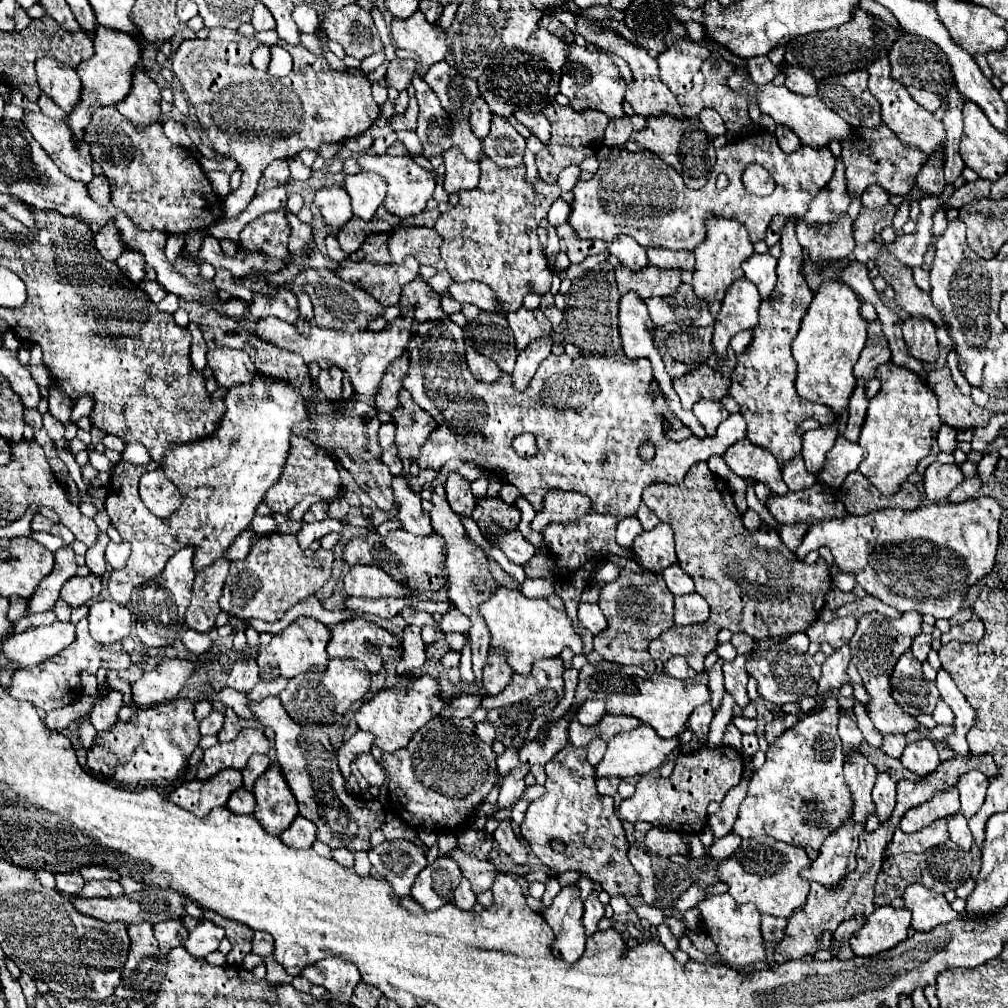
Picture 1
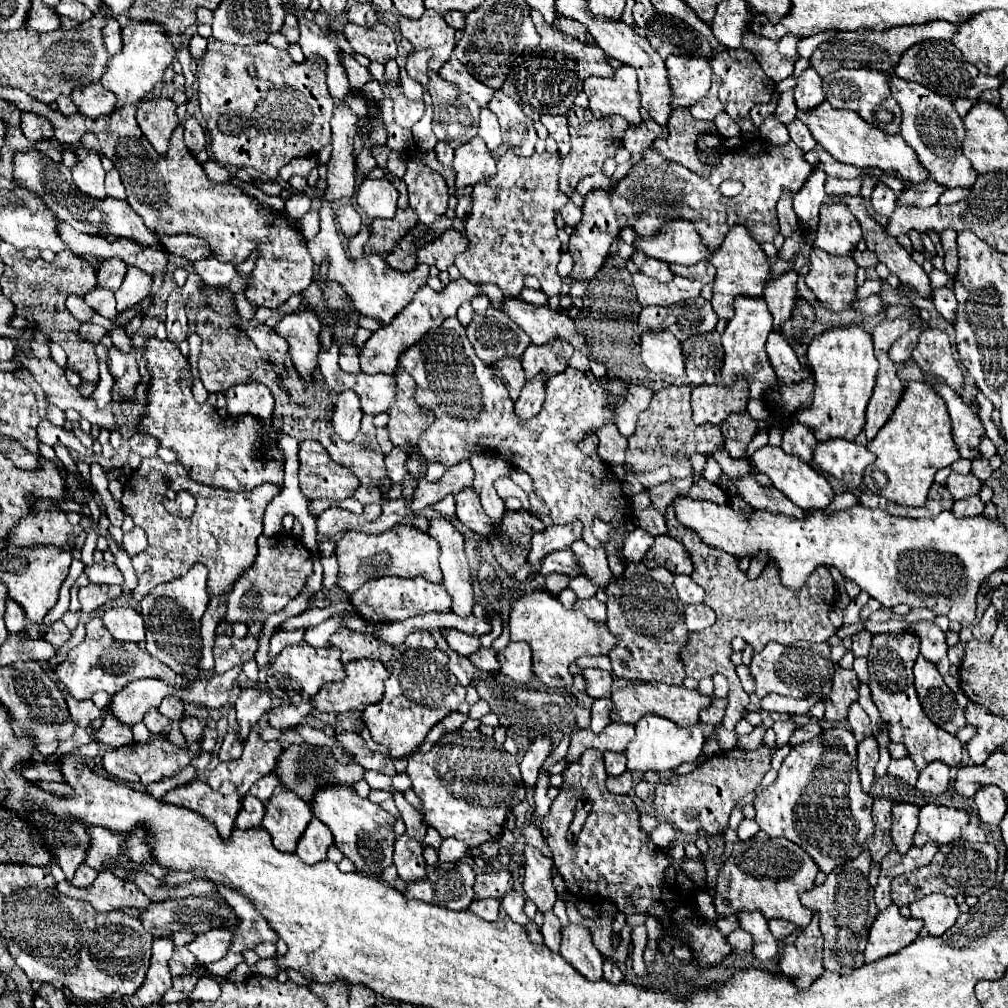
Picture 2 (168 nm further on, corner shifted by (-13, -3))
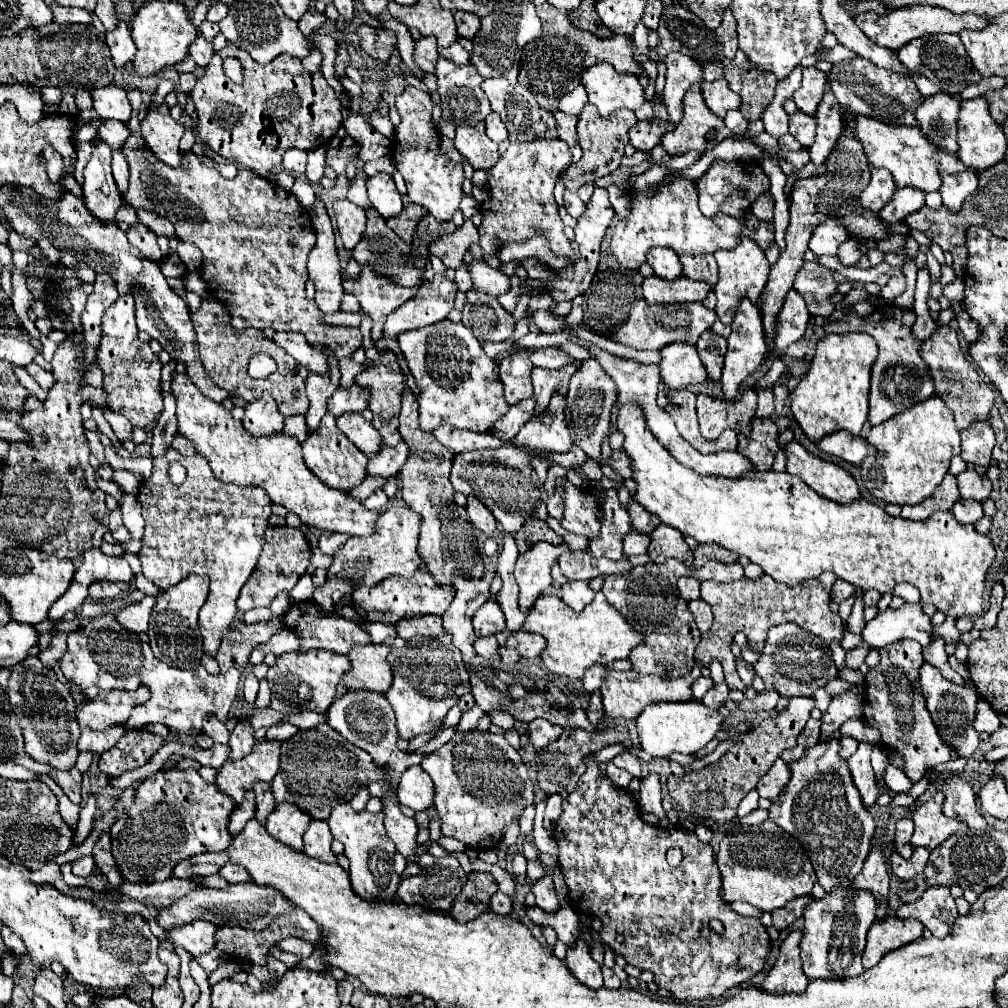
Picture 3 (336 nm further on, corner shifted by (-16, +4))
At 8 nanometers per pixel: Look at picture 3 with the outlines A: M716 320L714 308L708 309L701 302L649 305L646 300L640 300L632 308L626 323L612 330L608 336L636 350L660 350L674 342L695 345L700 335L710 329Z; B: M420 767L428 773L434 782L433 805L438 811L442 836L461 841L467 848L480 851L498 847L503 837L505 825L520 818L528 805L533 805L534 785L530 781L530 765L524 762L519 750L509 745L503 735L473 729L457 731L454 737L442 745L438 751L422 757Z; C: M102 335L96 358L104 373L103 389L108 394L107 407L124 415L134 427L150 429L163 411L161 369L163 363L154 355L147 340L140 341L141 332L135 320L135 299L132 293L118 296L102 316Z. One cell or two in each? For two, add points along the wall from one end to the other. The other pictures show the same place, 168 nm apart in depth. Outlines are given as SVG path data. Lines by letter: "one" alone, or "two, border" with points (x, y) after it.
A: one
B: one
C: one

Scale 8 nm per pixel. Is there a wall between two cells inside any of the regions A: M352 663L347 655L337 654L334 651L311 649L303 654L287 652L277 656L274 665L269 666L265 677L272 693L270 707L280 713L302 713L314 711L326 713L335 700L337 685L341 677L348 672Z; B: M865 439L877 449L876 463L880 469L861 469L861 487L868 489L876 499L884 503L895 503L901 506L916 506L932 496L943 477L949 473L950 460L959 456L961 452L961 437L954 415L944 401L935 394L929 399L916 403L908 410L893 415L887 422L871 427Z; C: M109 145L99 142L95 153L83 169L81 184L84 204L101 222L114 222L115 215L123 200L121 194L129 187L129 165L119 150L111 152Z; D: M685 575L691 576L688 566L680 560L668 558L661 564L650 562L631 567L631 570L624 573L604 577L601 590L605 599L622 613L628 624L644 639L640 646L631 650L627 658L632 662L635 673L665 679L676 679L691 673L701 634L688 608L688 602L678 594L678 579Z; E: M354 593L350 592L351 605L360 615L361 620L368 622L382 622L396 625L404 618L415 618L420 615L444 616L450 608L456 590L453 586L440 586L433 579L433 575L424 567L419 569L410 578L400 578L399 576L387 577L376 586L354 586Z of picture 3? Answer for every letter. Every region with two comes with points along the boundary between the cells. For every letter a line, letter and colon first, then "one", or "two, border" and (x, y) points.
A: one
B: one
C: two, border (111, 152), (110, 170), (113, 181), (121, 193)
D: one
E: one

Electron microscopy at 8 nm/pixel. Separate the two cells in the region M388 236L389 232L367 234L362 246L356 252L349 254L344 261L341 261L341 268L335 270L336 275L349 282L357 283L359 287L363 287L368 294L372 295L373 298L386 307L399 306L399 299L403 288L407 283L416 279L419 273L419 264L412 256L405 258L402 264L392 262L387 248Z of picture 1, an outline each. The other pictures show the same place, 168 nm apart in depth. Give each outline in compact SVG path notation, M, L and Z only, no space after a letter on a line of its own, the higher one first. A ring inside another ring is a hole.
M375 232L367 234L362 246L356 252L348 255L349 259L369 261L375 264L387 264L392 262L392 258L387 248L389 232Z
M412 256L402 264L375 264L369 261L353 260L348 257L341 261L336 275L349 282L357 283L386 307L399 306L403 288L418 276L419 264Z

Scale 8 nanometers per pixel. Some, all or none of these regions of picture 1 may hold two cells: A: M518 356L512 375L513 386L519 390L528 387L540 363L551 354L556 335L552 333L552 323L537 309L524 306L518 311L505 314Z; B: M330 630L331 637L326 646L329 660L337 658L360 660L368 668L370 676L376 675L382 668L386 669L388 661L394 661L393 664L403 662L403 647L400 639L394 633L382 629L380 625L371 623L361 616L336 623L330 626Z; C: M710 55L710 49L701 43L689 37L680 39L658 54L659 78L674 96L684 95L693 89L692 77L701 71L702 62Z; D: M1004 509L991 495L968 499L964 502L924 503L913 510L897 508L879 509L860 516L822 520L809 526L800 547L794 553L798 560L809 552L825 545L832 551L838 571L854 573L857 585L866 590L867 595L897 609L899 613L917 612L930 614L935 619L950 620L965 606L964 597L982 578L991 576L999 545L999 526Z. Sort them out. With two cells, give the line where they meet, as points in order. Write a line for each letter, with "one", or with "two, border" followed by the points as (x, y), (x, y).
A: two, border (551, 333), (540, 335), (533, 339), (519, 352)
B: one
C: one
D: one

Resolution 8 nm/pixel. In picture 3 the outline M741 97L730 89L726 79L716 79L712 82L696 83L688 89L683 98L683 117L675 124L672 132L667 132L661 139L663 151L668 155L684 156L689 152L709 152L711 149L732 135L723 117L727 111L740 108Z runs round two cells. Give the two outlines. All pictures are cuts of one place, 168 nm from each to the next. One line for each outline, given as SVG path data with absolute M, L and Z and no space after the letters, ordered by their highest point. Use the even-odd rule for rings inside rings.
M726 79L701 82L701 92L704 104L720 118L725 117L727 111L740 108L741 97L730 89Z
M696 83L688 89L683 98L683 117L680 122L675 124L675 129L672 132L667 132L661 139L661 146L663 151L666 151L668 155L684 156L689 152L709 152L711 149L732 135L732 131L729 131L726 124L724 124L723 118L720 118L704 104L704 98L702 97L701 84Z

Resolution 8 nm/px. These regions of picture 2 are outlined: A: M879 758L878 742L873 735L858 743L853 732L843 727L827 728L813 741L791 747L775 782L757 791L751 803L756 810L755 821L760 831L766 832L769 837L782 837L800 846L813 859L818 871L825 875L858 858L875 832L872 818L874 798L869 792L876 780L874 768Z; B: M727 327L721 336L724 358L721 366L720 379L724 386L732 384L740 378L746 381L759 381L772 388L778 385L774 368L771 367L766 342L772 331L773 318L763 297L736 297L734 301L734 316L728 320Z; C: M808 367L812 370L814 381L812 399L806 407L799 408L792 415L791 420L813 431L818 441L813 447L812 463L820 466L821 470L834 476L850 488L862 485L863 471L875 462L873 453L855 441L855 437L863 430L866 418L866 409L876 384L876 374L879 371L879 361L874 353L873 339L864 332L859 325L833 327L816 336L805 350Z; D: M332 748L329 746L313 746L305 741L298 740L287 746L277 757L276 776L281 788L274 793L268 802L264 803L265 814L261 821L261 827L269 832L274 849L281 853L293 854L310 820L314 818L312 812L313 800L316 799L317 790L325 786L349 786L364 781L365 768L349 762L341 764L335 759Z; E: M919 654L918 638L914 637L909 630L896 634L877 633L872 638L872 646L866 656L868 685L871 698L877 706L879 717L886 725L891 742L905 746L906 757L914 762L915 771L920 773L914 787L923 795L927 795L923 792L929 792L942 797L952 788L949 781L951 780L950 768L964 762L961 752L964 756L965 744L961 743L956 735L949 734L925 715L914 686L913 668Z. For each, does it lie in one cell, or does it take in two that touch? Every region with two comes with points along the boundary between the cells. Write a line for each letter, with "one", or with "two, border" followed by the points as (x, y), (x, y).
A: two, border (858, 743), (856, 746), (857, 776), (860, 787), (868, 794)
B: one
C: two, border (818, 441), (825, 441), (834, 437), (853, 441)
D: two, border (281, 787), (284, 786), (294, 792), (310, 806)
E: two, border (950, 767), (942, 761), (935, 760), (920, 773)

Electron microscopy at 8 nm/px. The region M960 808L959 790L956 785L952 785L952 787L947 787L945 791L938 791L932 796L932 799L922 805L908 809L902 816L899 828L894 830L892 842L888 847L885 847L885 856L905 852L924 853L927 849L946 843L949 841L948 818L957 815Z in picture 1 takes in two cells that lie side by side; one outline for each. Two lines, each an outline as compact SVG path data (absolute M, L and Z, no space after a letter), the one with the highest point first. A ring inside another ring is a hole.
M956 785L938 791L932 799L908 809L902 816L899 828L904 833L915 833L930 825L937 819L950 818L957 815L961 808L959 790Z
M948 818L937 819L930 825L915 833L904 833L900 828L894 830L892 842L885 847L885 856L899 853L924 853L927 849L937 847L949 841Z

